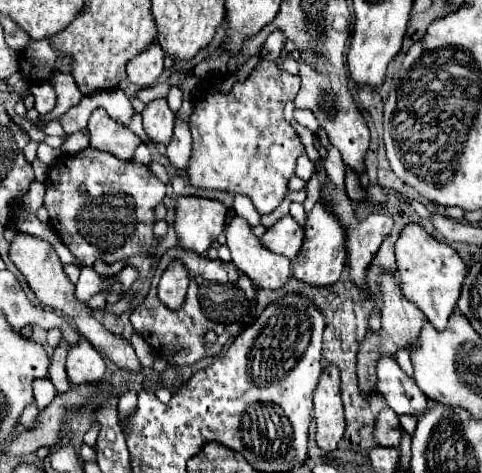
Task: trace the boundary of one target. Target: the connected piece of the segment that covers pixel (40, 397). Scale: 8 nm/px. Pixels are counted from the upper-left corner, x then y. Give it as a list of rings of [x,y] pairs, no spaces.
[[[36,379],[32,387],[34,387],[34,399],[38,403],[38,409],[42,411],[56,397],[56,389],[52,387],[50,379]]]

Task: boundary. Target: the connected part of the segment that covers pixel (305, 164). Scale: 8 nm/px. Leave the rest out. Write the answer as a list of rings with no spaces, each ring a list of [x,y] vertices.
[[[302,153],[300,159],[298,159],[298,165],[296,165],[296,175],[298,175],[302,181],[308,181],[308,179],[312,177],[312,173],[314,173],[314,163],[308,159],[306,153]]]

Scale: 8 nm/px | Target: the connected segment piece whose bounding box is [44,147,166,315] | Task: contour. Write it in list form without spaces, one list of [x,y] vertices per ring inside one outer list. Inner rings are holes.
[[[92,147],[76,155],[62,155],[50,167],[44,185],[44,205],[50,213],[50,227],[76,257],[76,265],[92,267],[96,259],[102,259],[106,265],[126,261],[126,265],[132,265],[140,271],[138,281],[130,287],[130,295],[124,295],[118,303],[106,307],[106,311],[114,315],[128,311],[142,287],[144,277],[150,273],[152,257],[148,255],[148,249],[154,247],[154,207],[162,203],[166,185],[160,183],[146,165],[120,161],[112,153]],[[80,185],[86,185],[84,195],[80,193]]]

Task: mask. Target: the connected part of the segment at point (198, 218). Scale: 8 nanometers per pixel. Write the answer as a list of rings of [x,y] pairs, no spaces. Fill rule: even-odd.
[[[180,197],[176,201],[176,219],[174,229],[180,241],[180,247],[206,255],[212,241],[224,231],[226,207],[220,201],[202,199],[202,197]]]

